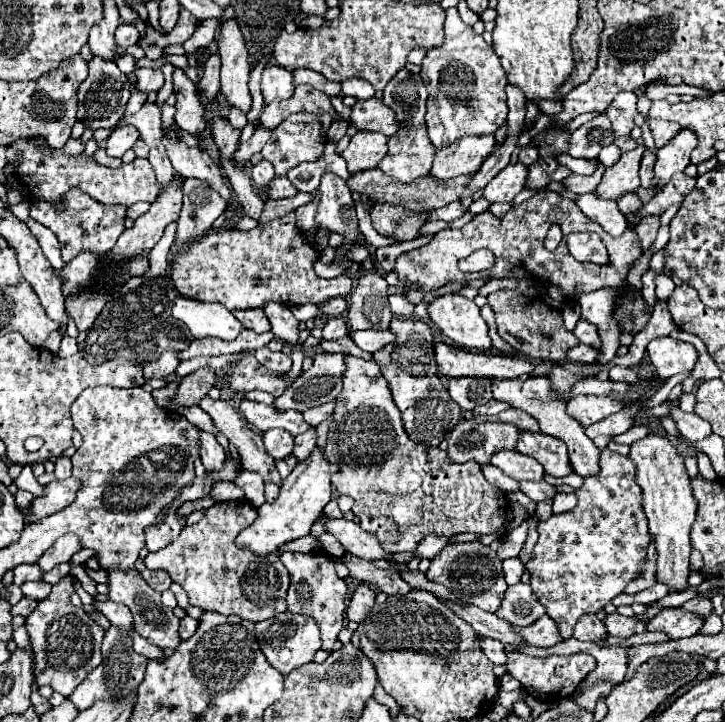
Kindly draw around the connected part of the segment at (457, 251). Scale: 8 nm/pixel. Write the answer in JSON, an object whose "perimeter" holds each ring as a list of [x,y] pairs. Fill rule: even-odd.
{"perimeter":[[[540,190],[530,200],[516,204],[502,218],[496,218],[492,212],[486,210],[486,212],[474,216],[474,220],[468,222],[460,230],[442,230],[442,232],[434,234],[432,242],[428,242],[426,246],[420,246],[416,250],[400,254],[396,258],[394,272],[398,274],[398,280],[404,286],[418,284],[418,288],[422,292],[438,290],[440,286],[454,282],[454,280],[466,282],[466,280],[476,280],[476,278],[486,278],[486,276],[492,276],[492,278],[538,278],[548,286],[550,284],[560,286],[566,300],[570,298],[570,304],[576,304],[576,300],[584,292],[594,292],[594,290],[608,288],[608,286],[622,288],[626,284],[624,278],[626,278],[630,266],[634,264],[634,260],[640,254],[642,254],[640,238],[632,228],[628,228],[626,234],[614,238],[614,236],[606,234],[590,218],[586,218],[586,214],[582,214],[582,210],[578,210],[578,206],[570,198],[558,196],[558,192]],[[552,224],[558,224],[562,228],[562,242],[554,252],[548,252],[544,248],[544,234],[550,230]],[[570,232],[596,232],[596,234],[600,234],[602,242],[608,248],[610,262],[600,266],[600,264],[592,264],[592,262],[574,260],[566,248],[566,236]],[[480,248],[488,248],[494,252],[494,266],[490,270],[484,270],[478,274],[460,272],[458,260],[470,256],[472,252],[480,250]]]}

